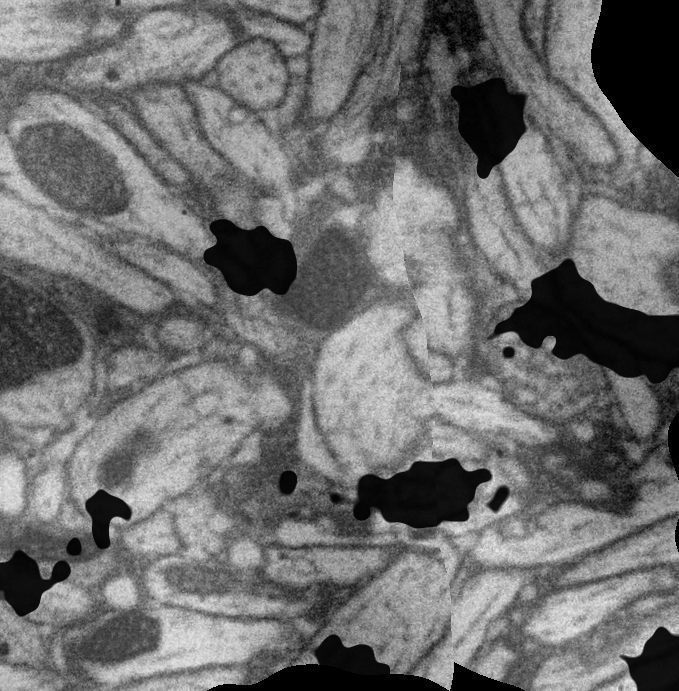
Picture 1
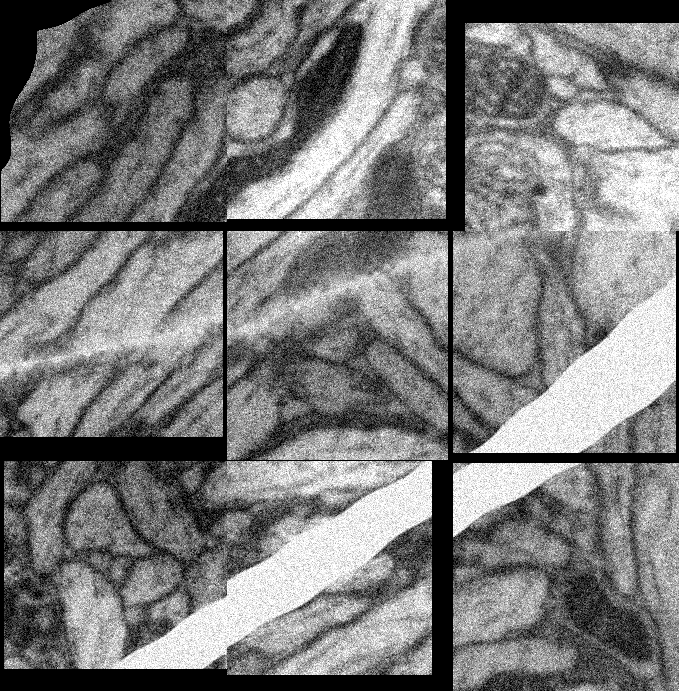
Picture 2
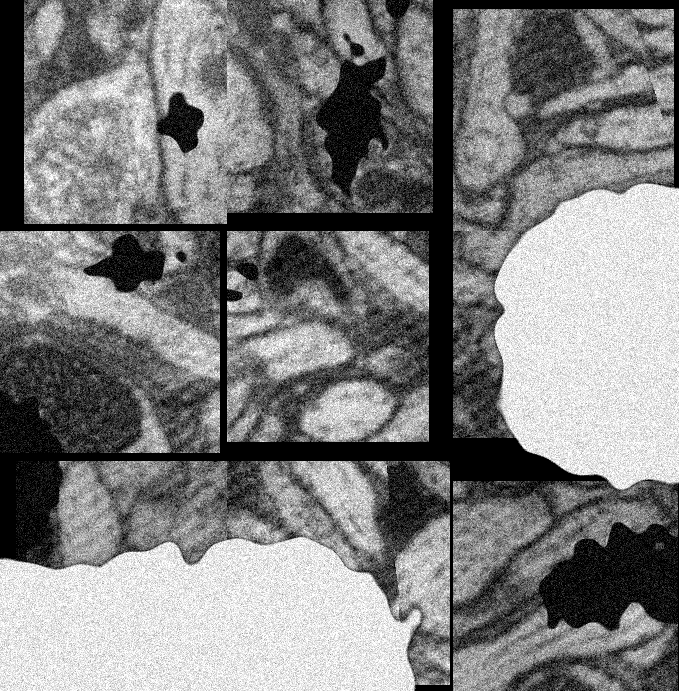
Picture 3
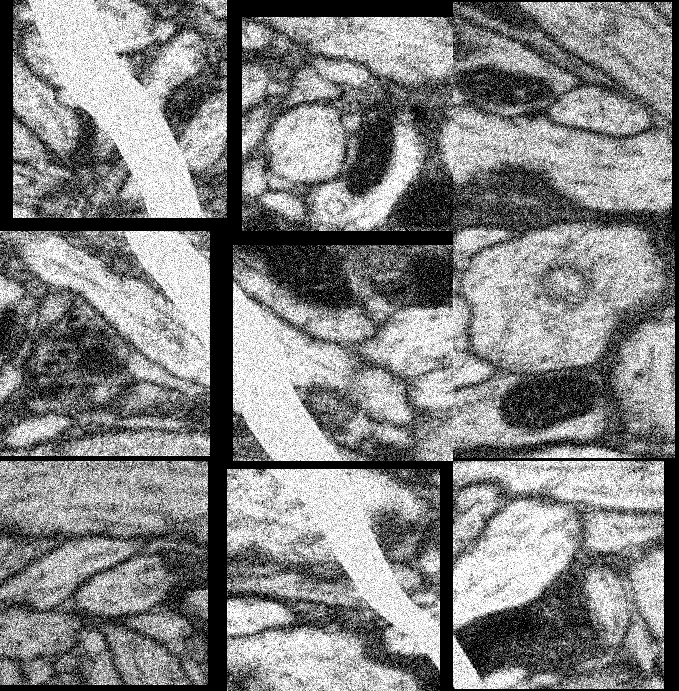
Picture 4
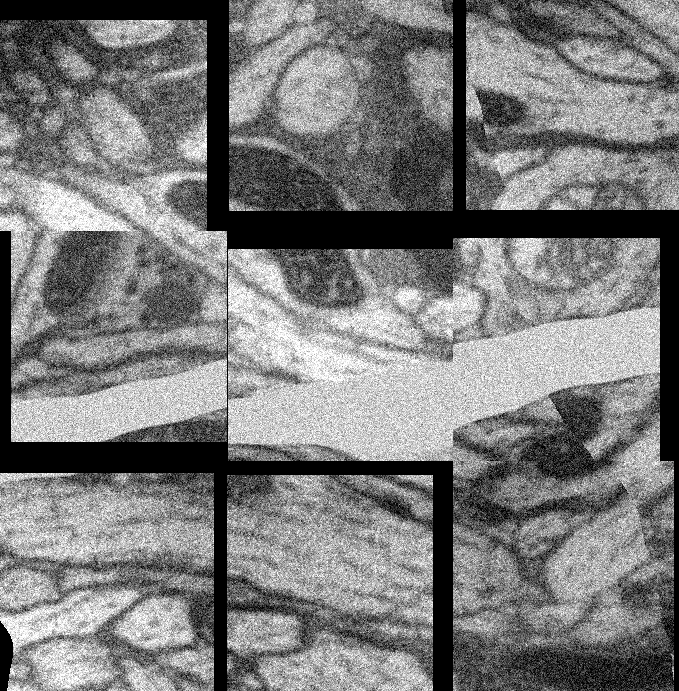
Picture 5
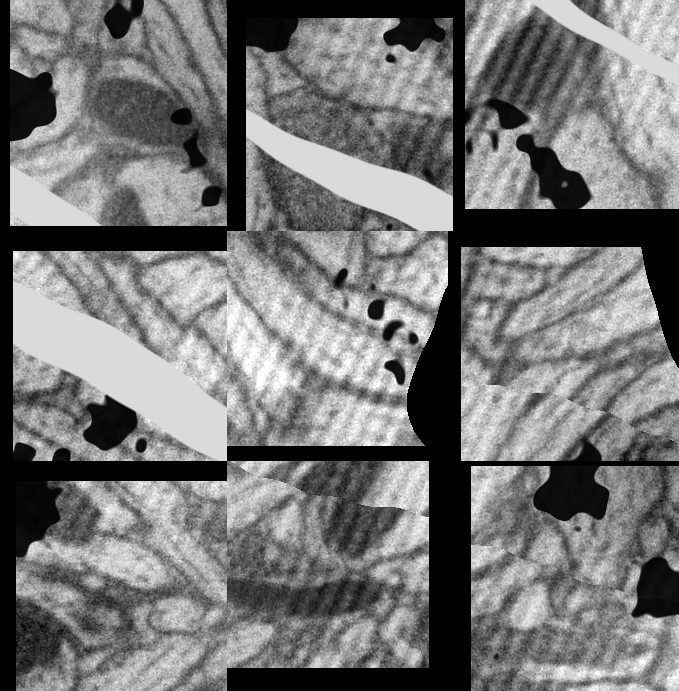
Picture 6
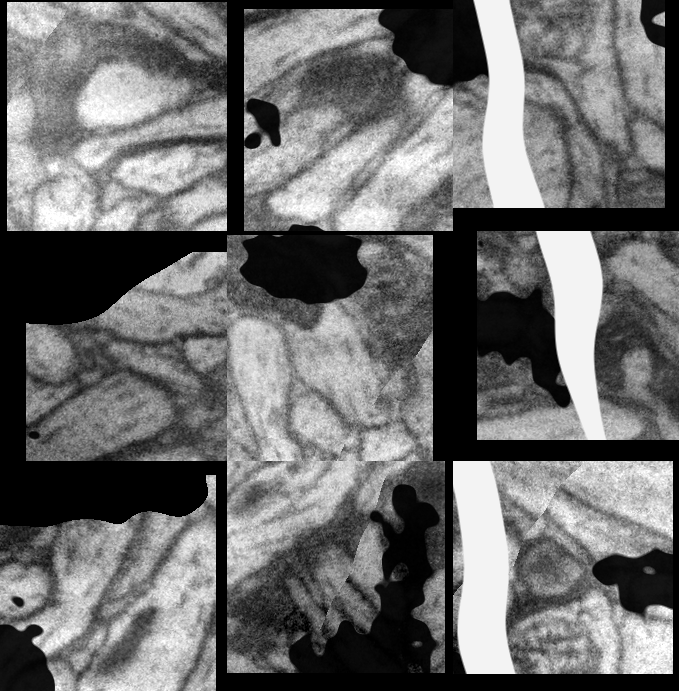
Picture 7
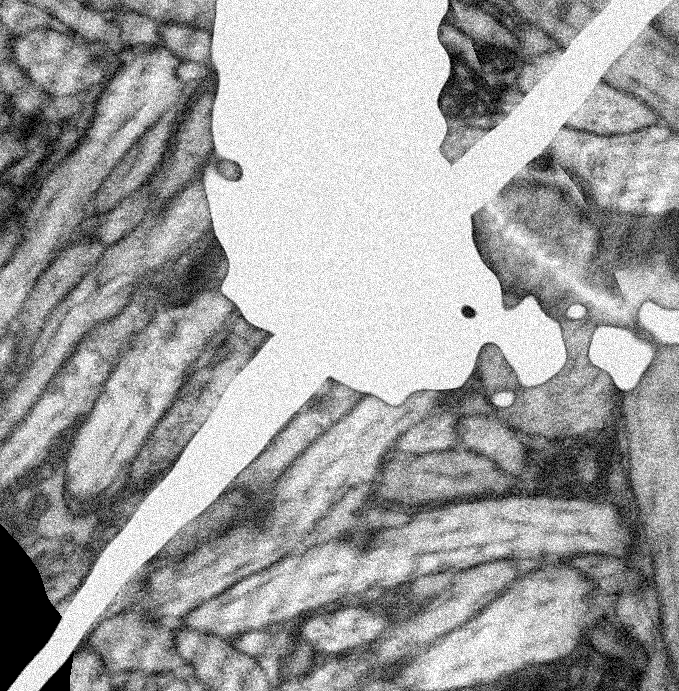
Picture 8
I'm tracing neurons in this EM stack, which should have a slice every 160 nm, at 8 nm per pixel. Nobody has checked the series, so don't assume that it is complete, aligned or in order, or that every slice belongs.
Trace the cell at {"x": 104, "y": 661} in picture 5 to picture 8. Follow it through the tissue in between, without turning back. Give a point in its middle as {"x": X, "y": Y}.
{"x": 128, "y": 643}

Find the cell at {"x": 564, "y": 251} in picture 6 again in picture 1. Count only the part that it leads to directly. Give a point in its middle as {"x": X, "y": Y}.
{"x": 467, "y": 405}

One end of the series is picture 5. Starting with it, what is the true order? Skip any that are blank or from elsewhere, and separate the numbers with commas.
5, 4, 8, 2, 7, 3, 1, 6

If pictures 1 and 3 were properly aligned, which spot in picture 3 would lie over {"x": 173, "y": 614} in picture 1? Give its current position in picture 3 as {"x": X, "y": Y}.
{"x": 466, "y": 218}

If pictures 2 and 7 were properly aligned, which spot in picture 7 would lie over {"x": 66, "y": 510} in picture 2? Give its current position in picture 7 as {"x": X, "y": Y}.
{"x": 275, "y": 429}

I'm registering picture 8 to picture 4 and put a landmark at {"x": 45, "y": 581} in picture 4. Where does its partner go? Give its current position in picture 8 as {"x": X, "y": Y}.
{"x": 120, "y": 616}

